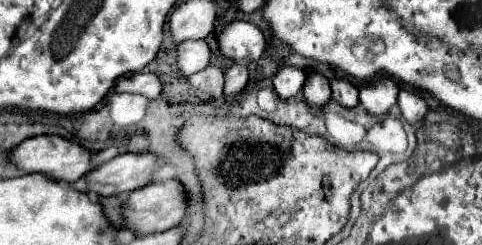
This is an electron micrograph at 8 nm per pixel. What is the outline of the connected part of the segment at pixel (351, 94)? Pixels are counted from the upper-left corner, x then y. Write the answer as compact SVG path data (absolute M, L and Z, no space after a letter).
M334 79L334 81L330 81L330 87L332 87L332 99L336 103L340 103L342 107L352 109L358 105L358 89L350 81Z

